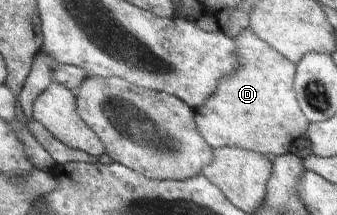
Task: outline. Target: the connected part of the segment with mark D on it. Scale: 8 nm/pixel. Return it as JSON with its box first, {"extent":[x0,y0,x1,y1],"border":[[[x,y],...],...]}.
{"extent":[195,26,310,156],"border":[[[250,26],[242,29],[234,39],[236,56],[240,59],[240,65],[231,74],[221,77],[213,94],[195,110],[195,114],[197,114],[195,116],[196,129],[213,149],[232,146],[247,148],[249,151],[261,152],[261,154],[269,152],[273,152],[277,156],[287,154],[290,152],[292,142],[297,137],[305,135],[310,125],[295,100],[296,65],[261,40],[250,29]]]}

